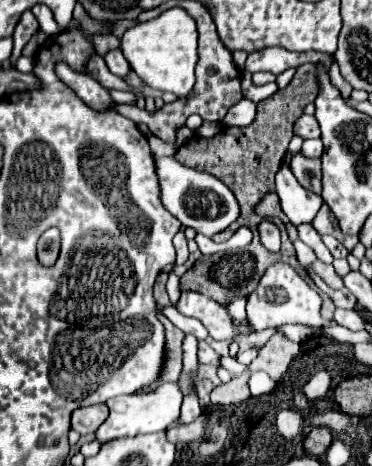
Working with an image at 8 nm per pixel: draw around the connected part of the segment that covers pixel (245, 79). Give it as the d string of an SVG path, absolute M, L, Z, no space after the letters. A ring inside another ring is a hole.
M244 71L244 75L242 75L242 95L244 95L244 99L250 99L250 101L258 103L258 101L274 95L276 89L278 89L276 83L266 83L266 85L260 85L260 87L254 85L252 75L248 71Z

